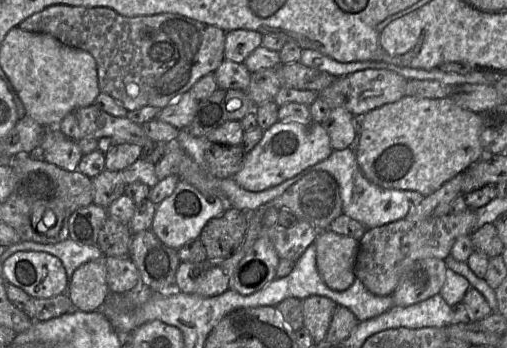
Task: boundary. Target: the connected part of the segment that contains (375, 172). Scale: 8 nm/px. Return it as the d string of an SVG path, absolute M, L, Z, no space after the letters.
M404 96L367 112L362 118L362 132L355 144L358 165L370 182L382 188L413 190L428 196L484 156L480 114L463 109L449 96L439 99Z

